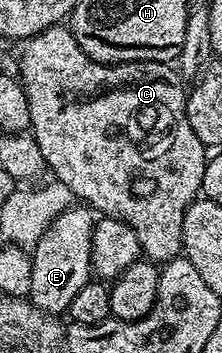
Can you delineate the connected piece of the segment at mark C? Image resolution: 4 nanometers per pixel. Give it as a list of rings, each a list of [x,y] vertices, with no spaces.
[[[63,24],[51,25],[46,31],[27,38],[23,42],[24,54],[20,57],[20,70],[18,76],[24,85],[26,99],[30,99],[30,119],[32,120],[31,136],[35,137],[38,147],[44,156],[45,166],[52,169],[52,177],[61,181],[66,187],[70,187],[73,198],[85,206],[91,207],[97,214],[105,217],[117,217],[120,221],[126,221],[129,227],[138,235],[140,252],[149,261],[167,263],[174,257],[181,256],[182,248],[182,223],[185,208],[197,200],[201,192],[200,184],[206,164],[206,147],[194,135],[194,131],[188,122],[188,116],[184,110],[186,100],[186,85],[179,72],[168,65],[163,65],[163,60],[145,61],[143,59],[125,59],[119,63],[105,63],[88,57],[82,51],[82,47],[74,39],[71,28]]]

